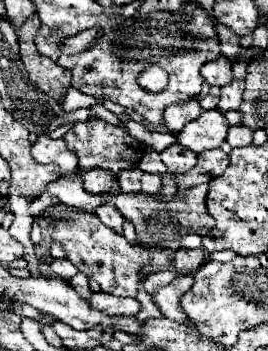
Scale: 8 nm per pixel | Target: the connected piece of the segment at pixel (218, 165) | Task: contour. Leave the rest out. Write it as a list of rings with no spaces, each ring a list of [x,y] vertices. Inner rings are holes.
[[[221,149],[203,151],[203,153],[199,153],[197,163],[191,171],[175,173],[175,183],[179,185],[179,189],[185,189],[185,187],[193,187],[193,185],[211,181],[217,175],[221,175],[227,165],[229,165],[229,157]]]

